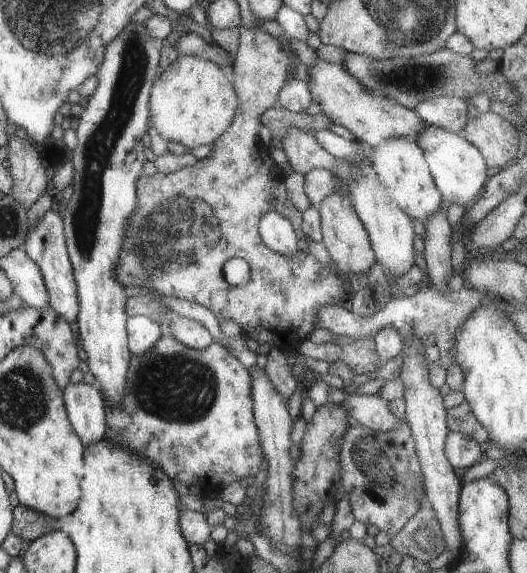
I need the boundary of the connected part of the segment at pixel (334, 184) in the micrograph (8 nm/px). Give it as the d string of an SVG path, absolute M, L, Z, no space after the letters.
M314 169L305 175L305 189L309 201L316 207L336 193L351 198L348 184L324 169Z

